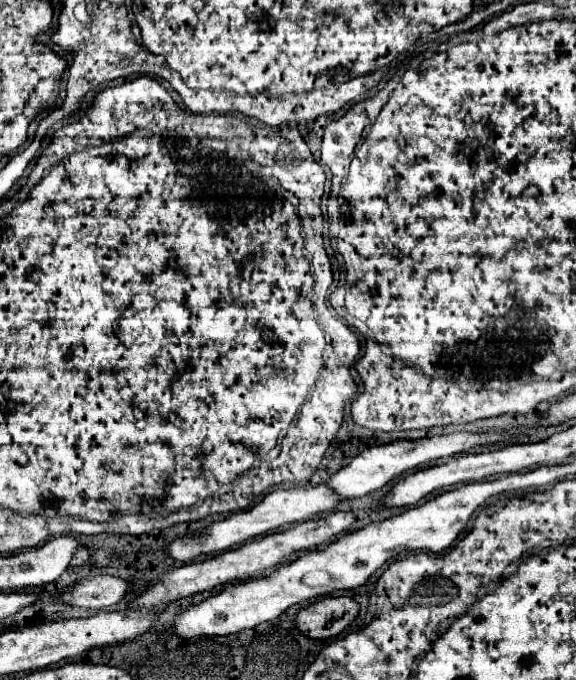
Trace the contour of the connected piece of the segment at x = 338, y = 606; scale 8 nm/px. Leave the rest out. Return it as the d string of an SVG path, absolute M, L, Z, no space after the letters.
M327 597L297 613L295 625L311 639L341 635L359 615L359 603L351 597Z

